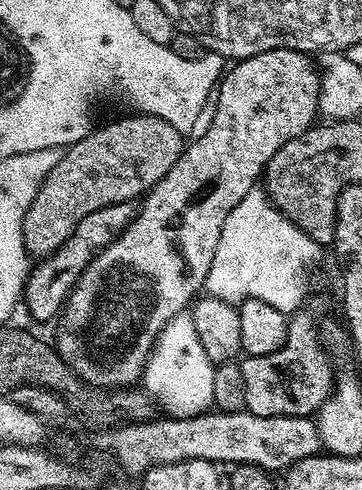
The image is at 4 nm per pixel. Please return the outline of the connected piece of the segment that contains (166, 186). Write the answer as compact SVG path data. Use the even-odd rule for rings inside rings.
M275 49L237 60L233 65L236 66L233 69L231 66L219 82L214 97L216 114L204 137L185 148L178 163L174 163L167 175L143 198L136 218L126 231L106 246L89 263L86 271L82 271L58 318L60 334L54 340L54 348L87 385L132 387L141 380L156 338L205 288L219 236L230 211L246 199L251 189L257 188L270 159L274 159L274 151L312 128L317 120L320 74L309 54L293 49Z

